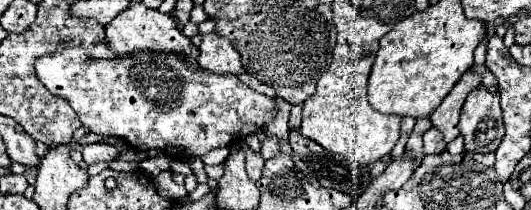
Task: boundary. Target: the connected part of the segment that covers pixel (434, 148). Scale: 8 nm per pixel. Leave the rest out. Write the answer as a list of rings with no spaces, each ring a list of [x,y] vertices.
[[[430,127],[424,133],[424,151],[430,153],[442,153],[446,149],[446,143],[442,141],[442,133],[436,127]]]

